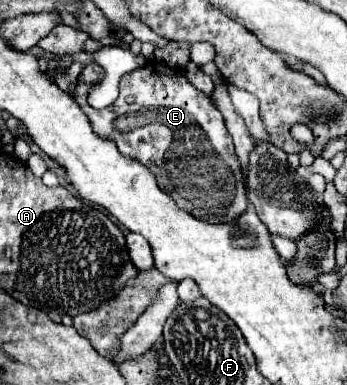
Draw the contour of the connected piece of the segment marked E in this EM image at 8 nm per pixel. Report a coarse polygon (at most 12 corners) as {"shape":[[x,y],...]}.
{"shape":[[148,61],[96,111],[88,63],[72,97],[94,131],[142,161],[208,223],[246,211],[222,113]]}

